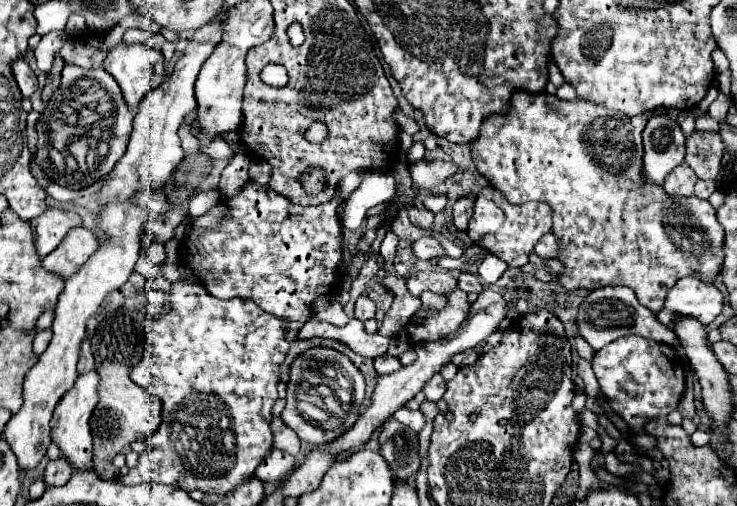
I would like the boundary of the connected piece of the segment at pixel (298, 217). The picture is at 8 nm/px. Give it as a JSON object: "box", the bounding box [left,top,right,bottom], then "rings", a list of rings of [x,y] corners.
{"box":[180,170,366,340],"rings":[[[366,170],[350,172],[340,184],[334,198],[320,206],[298,206],[288,198],[280,196],[268,186],[258,182],[248,182],[238,196],[224,198],[220,206],[212,208],[208,214],[192,220],[192,232],[180,242],[180,262],[194,268],[196,278],[204,284],[204,288],[216,298],[250,298],[264,312],[290,320],[288,324],[288,340],[296,340],[296,332],[300,326],[310,320],[310,304],[328,292],[334,292],[340,284],[340,266],[342,266],[342,224],[338,218],[342,202],[358,188],[358,182],[364,178]]]}

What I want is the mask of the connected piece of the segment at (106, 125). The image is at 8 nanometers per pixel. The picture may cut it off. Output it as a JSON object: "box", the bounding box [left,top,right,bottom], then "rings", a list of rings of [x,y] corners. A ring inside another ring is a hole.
{"box":[36,64,134,190],"rings":[[[66,64],[62,70],[62,84],[60,88],[54,92],[52,100],[46,104],[44,112],[42,112],[42,120],[38,122],[38,142],[36,142],[36,160],[42,166],[42,170],[50,176],[52,182],[60,184],[60,186],[70,186],[74,190],[80,190],[96,180],[100,180],[102,176],[106,176],[114,164],[118,162],[118,158],[122,158],[122,154],[126,152],[128,140],[130,140],[130,130],[132,130],[132,120],[134,114],[128,108],[128,104],[122,98],[120,86],[118,82],[102,68],[82,68],[76,64]],[[78,140],[86,140],[88,142],[88,152],[84,156],[86,168],[78,166],[78,160],[68,152],[68,144],[78,142]]]}

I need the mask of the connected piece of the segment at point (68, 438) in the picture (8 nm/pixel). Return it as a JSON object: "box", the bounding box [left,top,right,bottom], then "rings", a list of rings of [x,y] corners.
{"box":[50,370,100,470],"rings":[[[96,370],[84,372],[76,378],[74,386],[60,398],[56,410],[54,410],[54,418],[50,422],[52,426],[52,440],[60,446],[62,454],[66,454],[68,462],[80,470],[92,468],[92,436],[90,436],[90,418],[94,412],[94,406],[98,406],[98,382],[100,376]]]}

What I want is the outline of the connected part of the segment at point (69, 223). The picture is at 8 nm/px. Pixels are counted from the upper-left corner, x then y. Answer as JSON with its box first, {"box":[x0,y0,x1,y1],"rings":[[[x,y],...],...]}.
{"box":[34,208,82,258],"rings":[[[50,208],[48,212],[40,214],[36,218],[36,228],[34,228],[34,244],[40,258],[50,254],[68,234],[68,230],[76,226],[82,226],[82,218],[74,212],[62,212],[58,208]]]}

